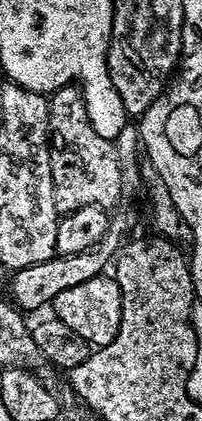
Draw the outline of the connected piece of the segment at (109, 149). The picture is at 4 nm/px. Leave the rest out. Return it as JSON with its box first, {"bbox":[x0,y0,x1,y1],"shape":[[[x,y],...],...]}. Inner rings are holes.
{"bbox":[49,85,122,216],"shape":[[[76,85],[59,88],[49,99],[49,155],[51,156],[51,176],[55,188],[55,208],[58,215],[64,216],[79,208],[103,206],[113,208],[117,201],[122,201],[121,166],[116,154],[114,140],[103,140],[95,128],[91,128],[91,118],[87,116],[87,104]]]}

